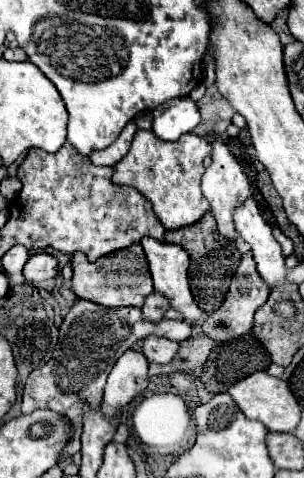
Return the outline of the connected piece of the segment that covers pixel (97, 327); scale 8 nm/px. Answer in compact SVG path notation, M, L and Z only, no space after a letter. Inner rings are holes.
M82 300L74 302L72 310L66 314L60 326L58 344L54 348L52 360L46 366L36 368L28 376L24 384L24 394L22 394L24 416L32 414L34 410L52 410L70 422L72 434L60 454L60 460L72 458L80 450L80 430L82 430L84 410L86 406L90 408L100 406L104 382L112 366L116 364L116 360L134 342L150 334L164 336L174 342L182 342L190 338L192 326L186 320L158 320L158 322L144 320L144 314L140 308L104 308L94 302L82 302Z

